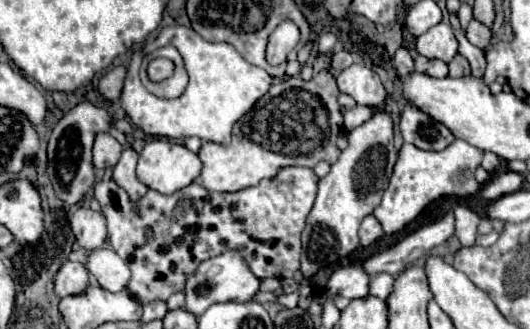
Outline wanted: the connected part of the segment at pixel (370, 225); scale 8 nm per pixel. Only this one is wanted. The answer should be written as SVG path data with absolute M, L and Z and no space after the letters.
M369 215L369 217L363 219L361 229L359 229L359 237L361 237L361 245L365 245L365 247L383 237L383 229L381 229L379 221L373 215Z

